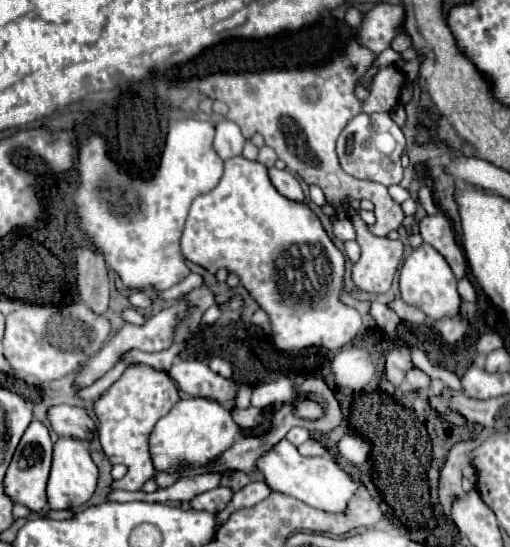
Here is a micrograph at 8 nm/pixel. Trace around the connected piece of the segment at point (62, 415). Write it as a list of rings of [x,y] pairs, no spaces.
[[[66,404],[57,405],[56,408],[50,410],[50,424],[60,436],[72,436],[86,444],[94,440],[97,430],[87,410]]]

